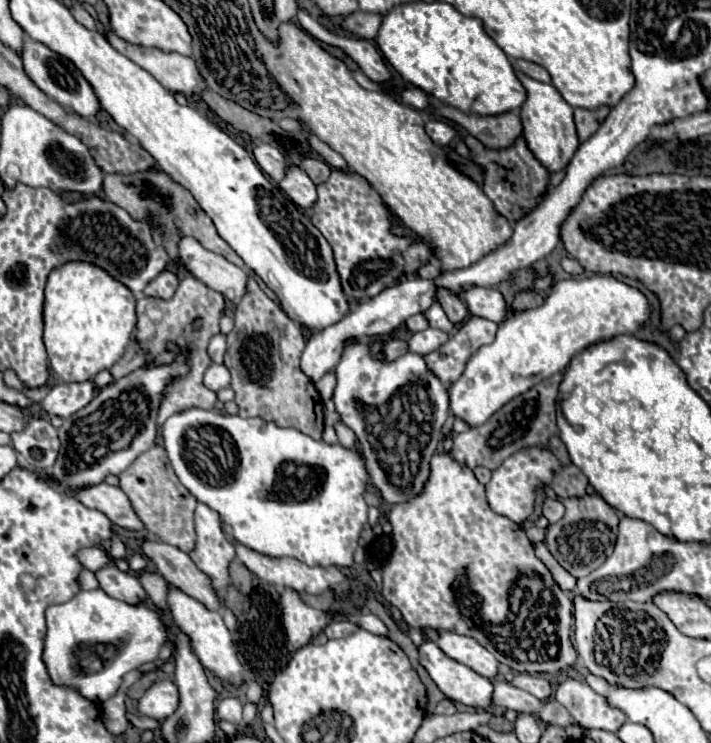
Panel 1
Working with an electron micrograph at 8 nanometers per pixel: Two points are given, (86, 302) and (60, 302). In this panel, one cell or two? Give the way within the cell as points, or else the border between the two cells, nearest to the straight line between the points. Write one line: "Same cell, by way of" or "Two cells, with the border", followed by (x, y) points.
Same cell, by way of (73, 305)

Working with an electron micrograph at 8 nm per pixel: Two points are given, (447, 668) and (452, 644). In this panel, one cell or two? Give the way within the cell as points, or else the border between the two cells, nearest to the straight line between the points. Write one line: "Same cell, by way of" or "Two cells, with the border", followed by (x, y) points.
Two cells, with the border (437, 642), (438, 647), (448, 657), (458, 661), (458, 663), (462, 663), (462, 665), (466, 665), (466, 667), (470, 667), (478, 675), (491, 680)

